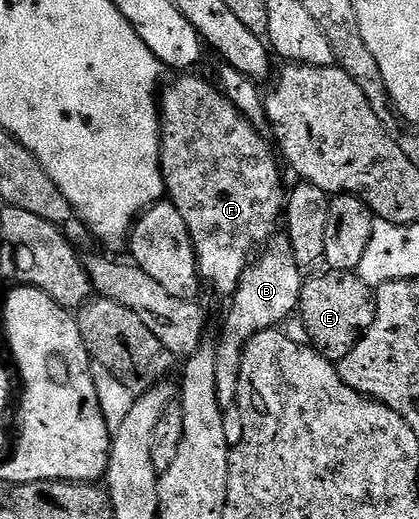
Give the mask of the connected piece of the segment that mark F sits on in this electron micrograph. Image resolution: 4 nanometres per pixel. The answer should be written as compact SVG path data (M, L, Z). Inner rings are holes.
M193 75L175 76L177 78L159 93L161 174L168 200L172 201L179 215L183 215L183 223L187 223L202 282L217 293L231 295L249 268L251 258L262 248L260 245L279 229L285 211L287 185L281 182L278 154L266 134L256 129L214 82L213 86L201 77L189 76Z

